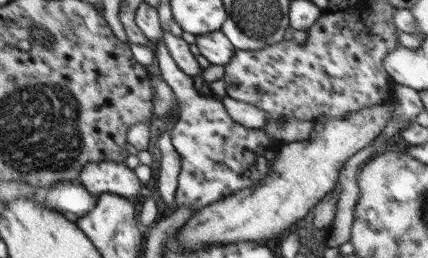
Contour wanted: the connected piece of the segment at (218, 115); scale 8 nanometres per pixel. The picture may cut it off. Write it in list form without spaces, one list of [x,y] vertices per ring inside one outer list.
[[[159,40],[154,46],[157,71],[174,90],[179,115],[170,132],[171,142],[181,160],[175,202],[198,211],[220,201],[235,191],[251,188],[267,178],[280,148],[286,144],[266,134],[262,127],[248,129],[236,123],[217,97],[208,98],[194,88],[193,79],[172,59],[166,44]]]

